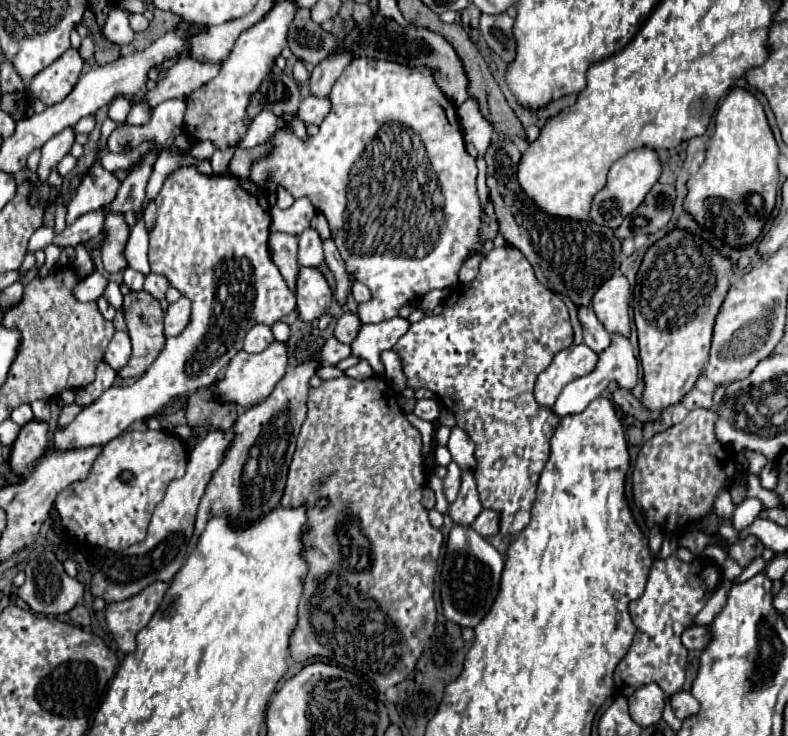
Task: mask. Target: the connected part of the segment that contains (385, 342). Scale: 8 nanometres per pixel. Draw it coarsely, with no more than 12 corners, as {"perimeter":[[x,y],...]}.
{"perimeter":[[395,316],[365,324],[351,344],[353,356],[367,360],[375,374],[385,368],[383,350],[409,330],[409,320]]}

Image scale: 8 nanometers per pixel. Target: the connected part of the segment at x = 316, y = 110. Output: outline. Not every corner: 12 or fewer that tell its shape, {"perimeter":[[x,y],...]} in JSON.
{"perimeter":[[303,98],[297,114],[303,122],[321,124],[331,110],[329,98]]}

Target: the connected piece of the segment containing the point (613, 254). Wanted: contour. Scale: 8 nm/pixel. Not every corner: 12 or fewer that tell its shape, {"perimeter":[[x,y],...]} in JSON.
{"perimeter":[[491,140],[487,186],[505,240],[575,308],[621,264],[613,230],[547,216]]}

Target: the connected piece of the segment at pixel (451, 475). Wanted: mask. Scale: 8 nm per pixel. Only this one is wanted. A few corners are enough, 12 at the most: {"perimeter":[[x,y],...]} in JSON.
{"perimeter":[[449,468],[443,478],[443,494],[455,502],[461,486],[461,470]]}

